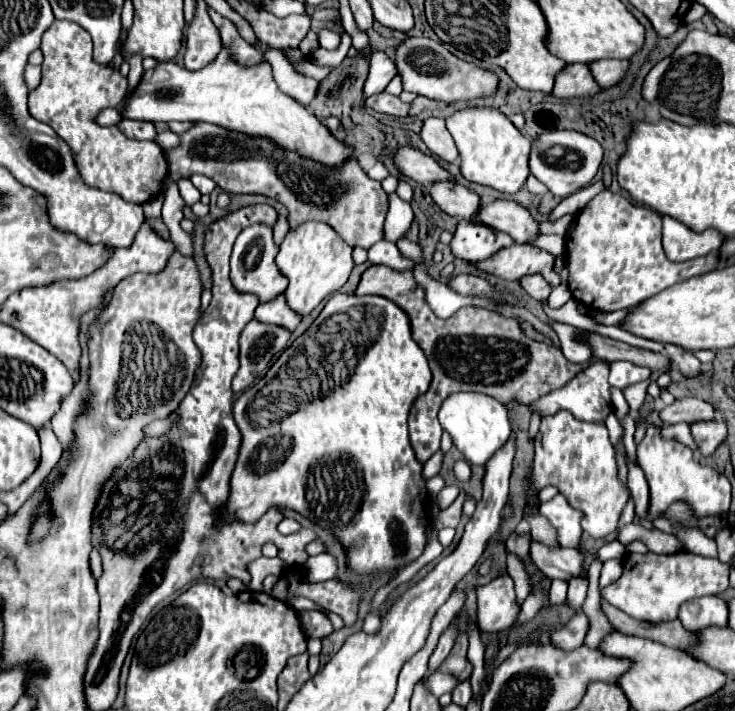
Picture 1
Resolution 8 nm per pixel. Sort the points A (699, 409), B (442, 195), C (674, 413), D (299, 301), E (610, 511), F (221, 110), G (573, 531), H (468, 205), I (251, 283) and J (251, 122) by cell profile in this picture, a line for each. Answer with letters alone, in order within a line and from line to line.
A C
B H
D
E
F J
G
I

